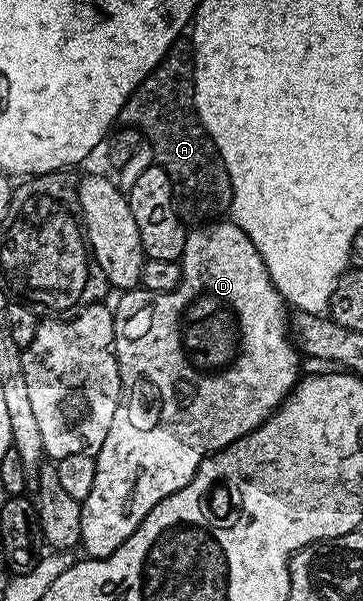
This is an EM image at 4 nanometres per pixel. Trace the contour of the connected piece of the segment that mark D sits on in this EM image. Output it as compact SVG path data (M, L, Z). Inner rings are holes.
M218 220L208 223L203 226L190 229L185 235L185 251L180 256L181 264L181 285L176 286L171 292L155 292L154 290L147 290L144 288L138 288L136 290L130 290L122 293L121 298L115 305L113 310L113 352L117 356L117 367L119 368L119 376L121 377L121 399L119 404L115 408L115 420L111 420L111 429L107 432L107 440L103 440L103 448L95 455L95 480L91 487L86 499L83 499L81 503L81 515L83 516L83 528L81 529L81 544L80 549L86 550L84 553L90 558L106 558L111 556L111 552L115 552L115 548L122 546L135 532L135 528L139 528L139 524L143 524L143 520L147 516L147 512L151 512L151 508L155 508L155 504L159 504L159 500L163 500L167 496L171 496L175 492L179 492L179 488L186 486L191 480L191 476L195 476L195 472L199 468L199 464L203 464L203 460L208 458L210 454L219 452L223 448L227 448L235 440L239 440L243 436L247 436L253 430L264 424L268 418L271 417L274 410L281 407L281 403L288 398L294 386L299 381L299 373L297 374L297 358L299 359L299 350L295 345L294 339L291 337L290 327L287 325L287 318L285 322L285 310L287 311L287 303L282 297L282 294L275 289L271 276L267 272L265 267L265 261L263 256L259 256L259 252L255 248L255 244L251 244L251 240L247 236L247 232L243 232L243 228L239 228L231 220Z

